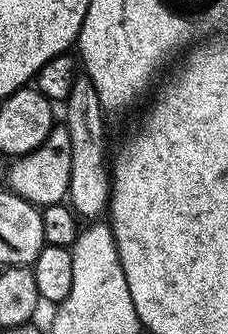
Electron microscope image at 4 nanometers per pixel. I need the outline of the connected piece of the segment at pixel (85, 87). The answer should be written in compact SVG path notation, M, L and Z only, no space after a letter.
M85 73L76 74L75 80L65 102L67 120L65 126L71 142L71 176L67 199L69 206L80 220L95 221L99 215L108 210L111 198L111 172L109 170L109 151L107 155L107 123L101 105L101 97L97 97L97 89L93 89L93 81Z

